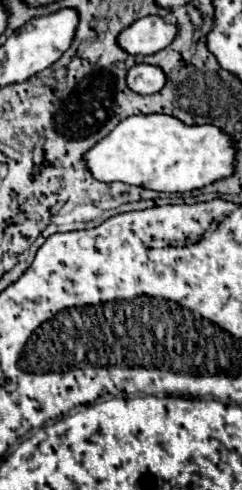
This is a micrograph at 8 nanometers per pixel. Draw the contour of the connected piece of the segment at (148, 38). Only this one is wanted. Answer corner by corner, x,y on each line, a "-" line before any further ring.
148,16
124,28
118,34
116,42
124,52
132,56
138,56
138,54
150,56
166,48
174,40
174,36
176,36
176,26
166,24
160,16

